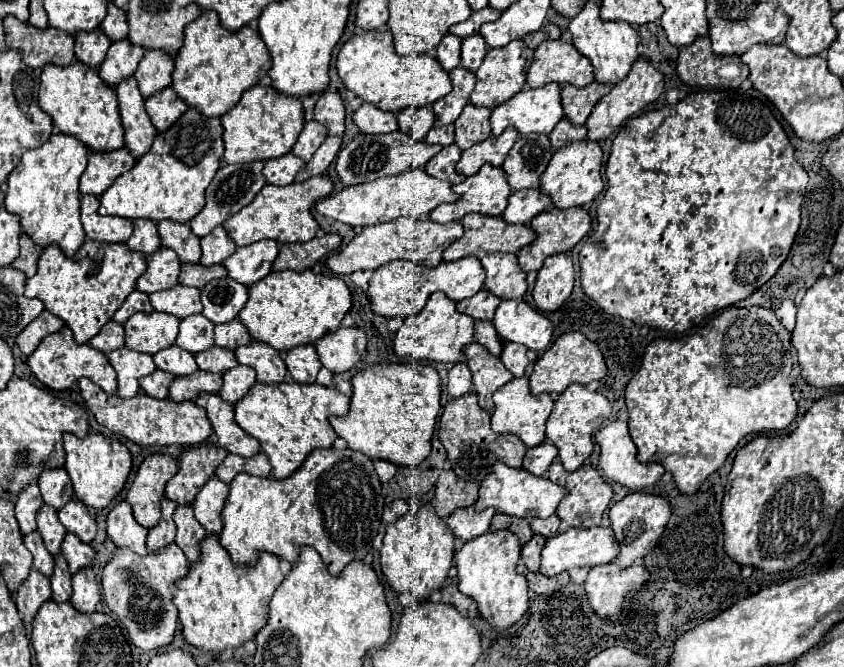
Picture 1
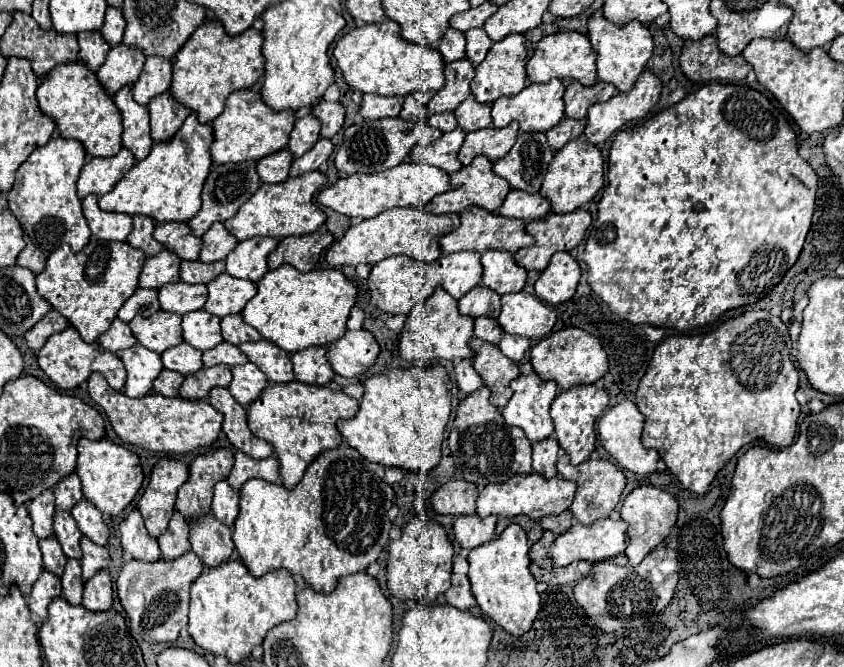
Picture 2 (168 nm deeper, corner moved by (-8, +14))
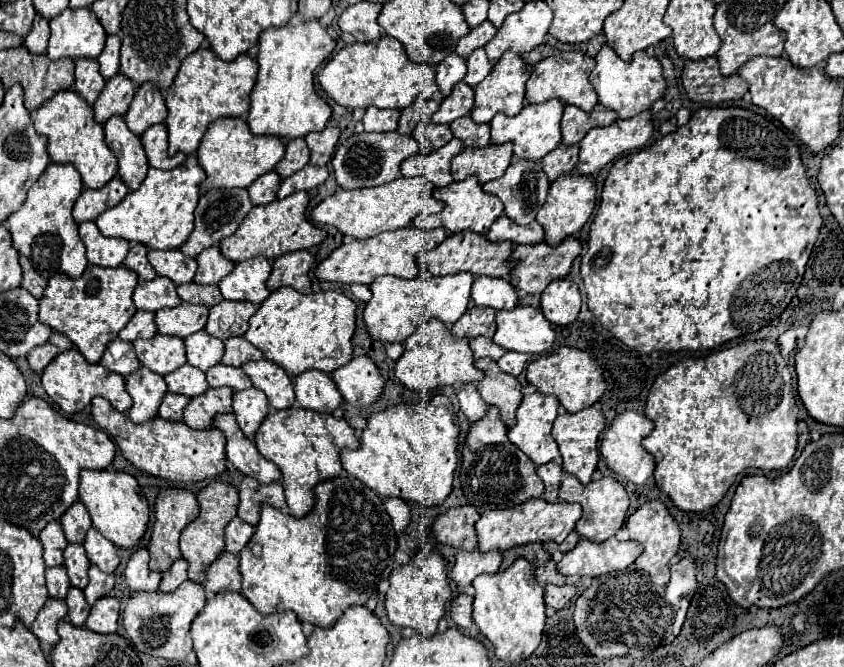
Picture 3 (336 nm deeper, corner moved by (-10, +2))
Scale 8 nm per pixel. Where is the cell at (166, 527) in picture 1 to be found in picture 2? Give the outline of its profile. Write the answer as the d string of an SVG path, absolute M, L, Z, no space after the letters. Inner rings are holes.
M175 510L171 522L169 522L169 528L163 536L159 536L159 546L161 546L161 554L163 554L163 560L175 560L179 556L183 556L185 552L191 550L191 544L189 544L189 526L187 522L183 520L183 516L179 516L179 512Z

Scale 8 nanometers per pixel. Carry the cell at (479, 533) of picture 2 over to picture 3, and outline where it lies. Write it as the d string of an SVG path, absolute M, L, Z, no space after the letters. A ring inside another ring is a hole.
M457 552L455 566L451 570L451 580L461 584L471 584L475 576L483 572L497 572L501 566L501 552Z

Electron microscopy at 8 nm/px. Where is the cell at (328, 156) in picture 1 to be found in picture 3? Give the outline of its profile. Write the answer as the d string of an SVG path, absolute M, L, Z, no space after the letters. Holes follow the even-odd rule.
M307 164L297 174L289 176L281 182L277 198L285 198L285 196L289 196L293 192L299 192L299 190L313 190L319 184L323 184L327 180L327 176L329 176L327 168L313 168L313 164Z

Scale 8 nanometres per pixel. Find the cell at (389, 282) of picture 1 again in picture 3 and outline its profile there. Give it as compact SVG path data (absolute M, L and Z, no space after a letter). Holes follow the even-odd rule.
M459 272L453 276L417 276L413 280L401 280L397 276L381 276L369 288L373 298L363 310L363 320L373 338L383 342L405 342L411 332L429 318L443 320L445 324L457 322L469 304L469 292L473 284L469 272Z

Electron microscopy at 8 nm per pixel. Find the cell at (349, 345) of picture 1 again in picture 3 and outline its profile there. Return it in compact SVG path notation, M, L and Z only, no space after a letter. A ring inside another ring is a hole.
M353 356L349 364L337 368L331 378L341 396L353 406L373 404L385 386L383 376L369 356Z

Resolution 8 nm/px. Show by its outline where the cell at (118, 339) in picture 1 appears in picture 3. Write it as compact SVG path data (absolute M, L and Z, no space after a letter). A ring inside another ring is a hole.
M115 338L115 340L107 346L107 350L105 350L103 358L101 358L101 364L103 364L107 370L117 372L117 374L121 374L121 376L131 374L131 372L135 372L135 370L141 366L139 360L137 360L137 356L135 356L133 344L131 344L131 342L123 342L121 338Z

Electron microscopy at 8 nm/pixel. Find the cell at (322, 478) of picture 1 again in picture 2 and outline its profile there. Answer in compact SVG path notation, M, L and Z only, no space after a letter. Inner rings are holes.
M341 446L319 454L293 490L285 490L281 484L271 484L259 478L251 478L243 484L241 512L233 528L235 550L251 576L265 576L267 572L287 568L291 576L301 576L311 590L329 594L335 590L341 576L365 572L389 546L389 530L393 524L387 512L391 506L393 488L383 480L383 468L363 460L353 448Z

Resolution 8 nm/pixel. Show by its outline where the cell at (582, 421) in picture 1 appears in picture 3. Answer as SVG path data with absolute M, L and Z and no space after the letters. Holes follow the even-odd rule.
M589 406L577 414L571 414L571 412L563 412L555 418L555 424L553 424L553 438L555 442L559 444L559 452L563 456L563 470L567 474L573 474L581 480L581 484L587 484L597 468L597 462L599 462L599 452L597 452L597 440L599 440L599 434L603 432L605 428L605 416L601 410Z

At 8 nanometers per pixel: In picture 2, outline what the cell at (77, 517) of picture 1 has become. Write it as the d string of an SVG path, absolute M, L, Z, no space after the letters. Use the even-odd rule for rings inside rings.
M81 500L73 510L71 510L79 530L83 532L83 536L87 536L91 542L105 546L109 540L109 530L105 526L103 514L87 500Z

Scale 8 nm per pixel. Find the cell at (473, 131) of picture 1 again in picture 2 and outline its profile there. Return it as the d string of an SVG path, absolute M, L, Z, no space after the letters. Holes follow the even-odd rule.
M469 96L459 108L455 108L455 118L457 124L465 130L465 132L475 132L481 128L489 128L491 126L491 106L487 104L479 104L473 100L473 96Z

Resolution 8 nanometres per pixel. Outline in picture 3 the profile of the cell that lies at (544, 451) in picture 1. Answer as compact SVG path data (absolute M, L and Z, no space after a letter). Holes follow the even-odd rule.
M549 462L549 464L543 464L537 468L537 474L539 478L543 480L545 484L545 494L543 498L547 502L557 502L557 492L559 492L559 484L561 484L561 478L563 478L563 468L559 462Z

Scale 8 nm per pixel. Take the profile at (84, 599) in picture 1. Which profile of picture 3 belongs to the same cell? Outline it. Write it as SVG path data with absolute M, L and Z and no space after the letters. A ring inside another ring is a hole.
M105 596L91 606L85 628L99 634L113 634L117 632L117 620L119 620L119 600L113 596Z

